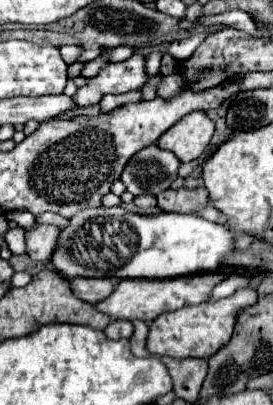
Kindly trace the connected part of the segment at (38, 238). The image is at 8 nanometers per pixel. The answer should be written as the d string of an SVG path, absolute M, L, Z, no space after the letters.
M35 224L31 232L25 234L27 238L27 256L39 262L49 262L53 256L53 248L57 246L57 236L59 236L57 226L43 226Z

